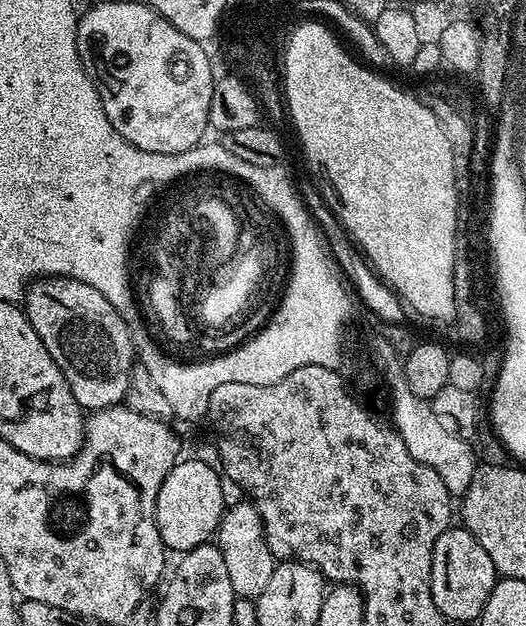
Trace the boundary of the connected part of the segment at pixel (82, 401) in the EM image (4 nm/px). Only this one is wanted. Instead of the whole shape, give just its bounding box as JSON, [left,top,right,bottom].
[23,276,135,412]

